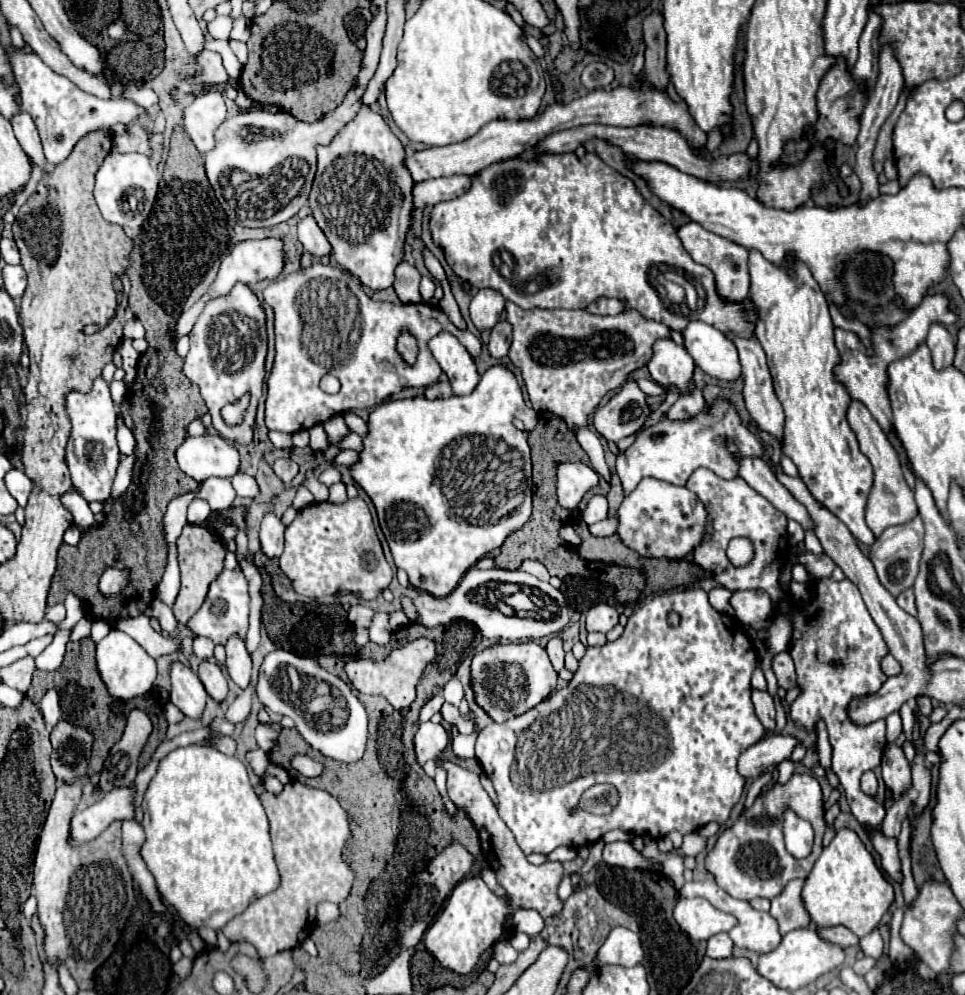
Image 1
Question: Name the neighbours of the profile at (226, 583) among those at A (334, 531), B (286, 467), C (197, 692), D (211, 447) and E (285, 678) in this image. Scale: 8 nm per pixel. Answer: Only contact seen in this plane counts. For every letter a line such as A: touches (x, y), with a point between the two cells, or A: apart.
A: apart
B: apart
C: apart
D: apart
E: apart

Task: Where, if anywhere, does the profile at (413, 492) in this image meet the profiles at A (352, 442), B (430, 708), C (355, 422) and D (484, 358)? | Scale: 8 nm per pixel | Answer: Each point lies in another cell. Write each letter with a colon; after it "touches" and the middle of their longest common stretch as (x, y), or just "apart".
A: touches (363, 446)
B: apart
C: touches (368, 430)
D: touches (492, 366)

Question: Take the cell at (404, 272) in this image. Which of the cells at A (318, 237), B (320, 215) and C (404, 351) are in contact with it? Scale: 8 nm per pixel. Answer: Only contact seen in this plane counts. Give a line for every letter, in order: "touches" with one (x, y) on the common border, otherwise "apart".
A: apart
B: touches (395, 272)
C: apart

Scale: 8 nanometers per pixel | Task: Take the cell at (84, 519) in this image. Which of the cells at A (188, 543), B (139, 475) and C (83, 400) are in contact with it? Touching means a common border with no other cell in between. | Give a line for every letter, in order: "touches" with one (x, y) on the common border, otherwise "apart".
A: apart
B: touches (90, 528)
C: touches (83, 497)

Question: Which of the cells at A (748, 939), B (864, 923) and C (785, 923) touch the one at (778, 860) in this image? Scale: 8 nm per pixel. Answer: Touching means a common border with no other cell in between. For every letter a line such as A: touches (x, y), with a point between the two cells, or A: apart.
A: touches (727, 891)
B: touches (814, 863)
C: touches (784, 887)

